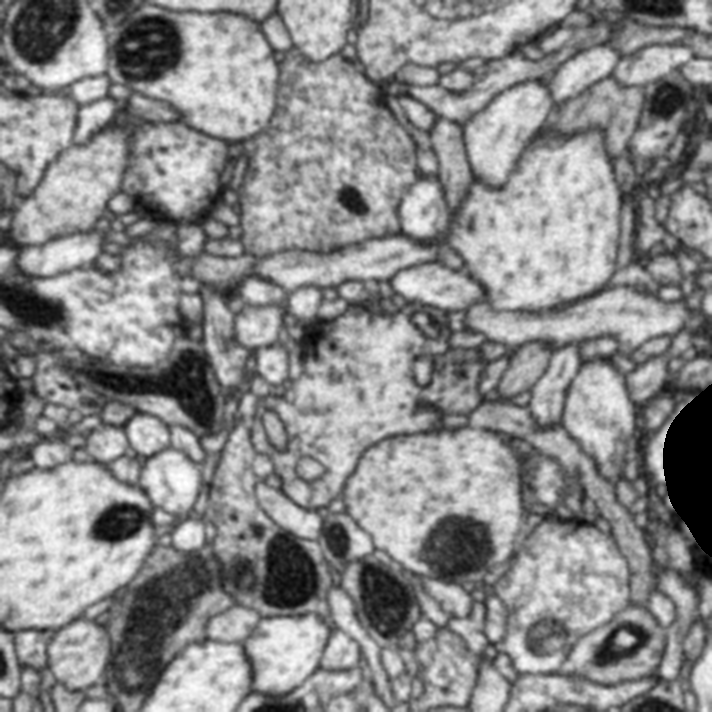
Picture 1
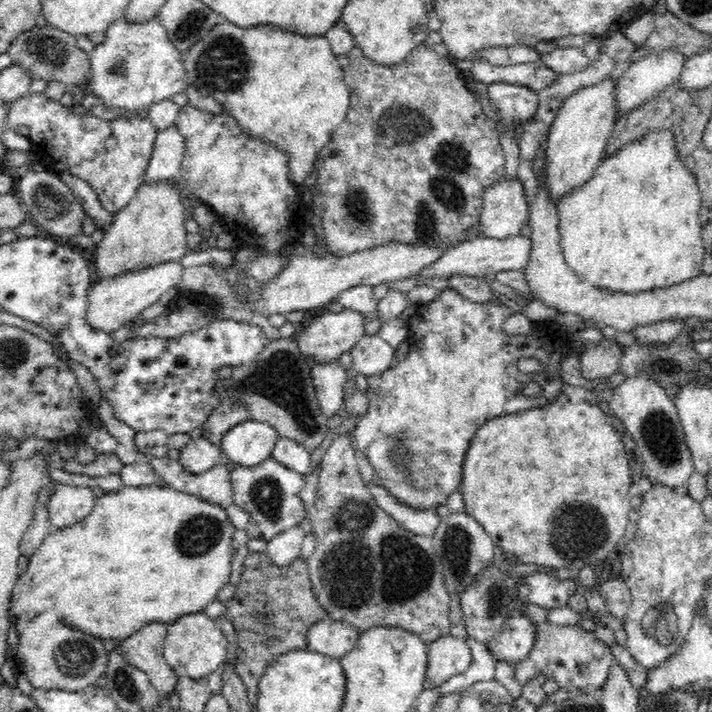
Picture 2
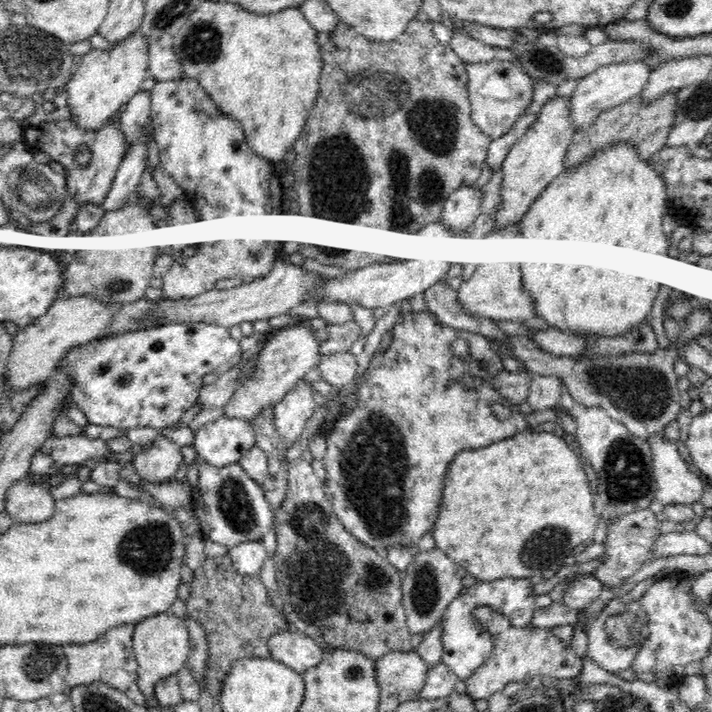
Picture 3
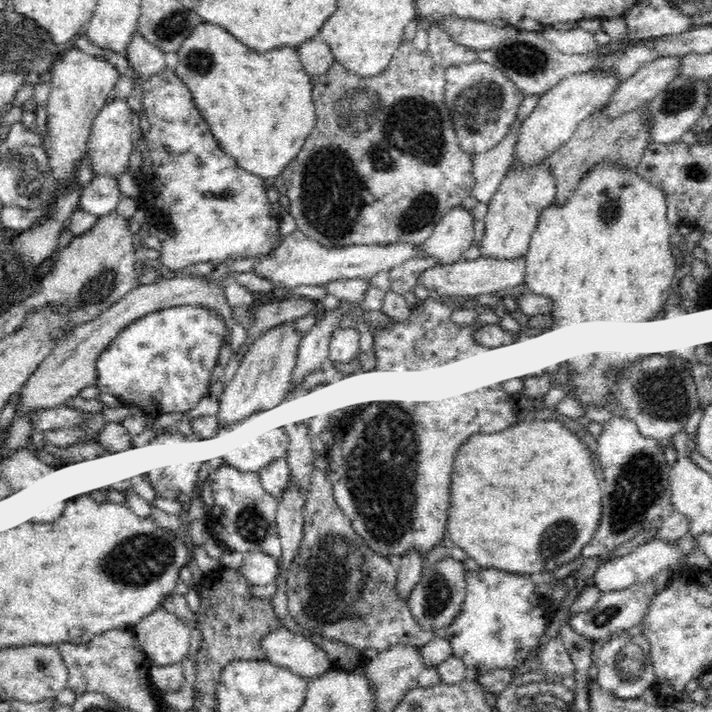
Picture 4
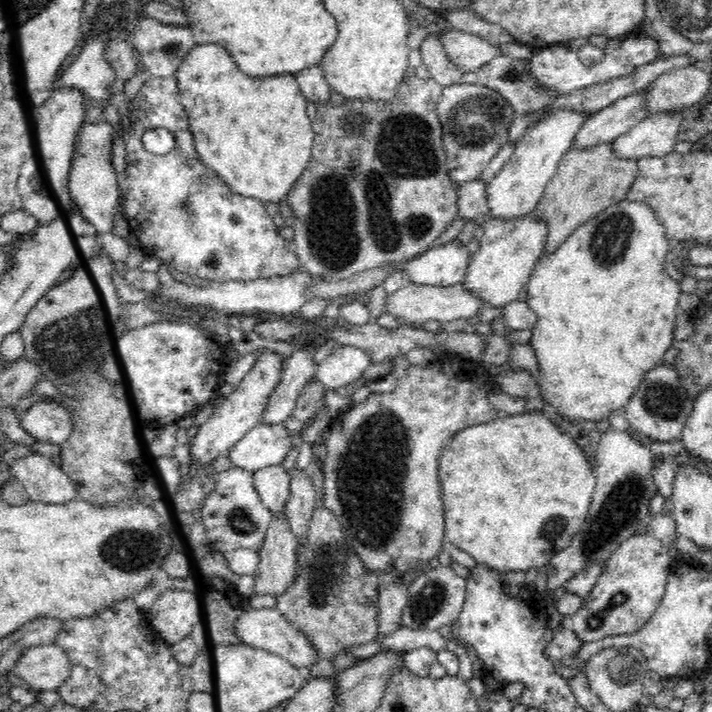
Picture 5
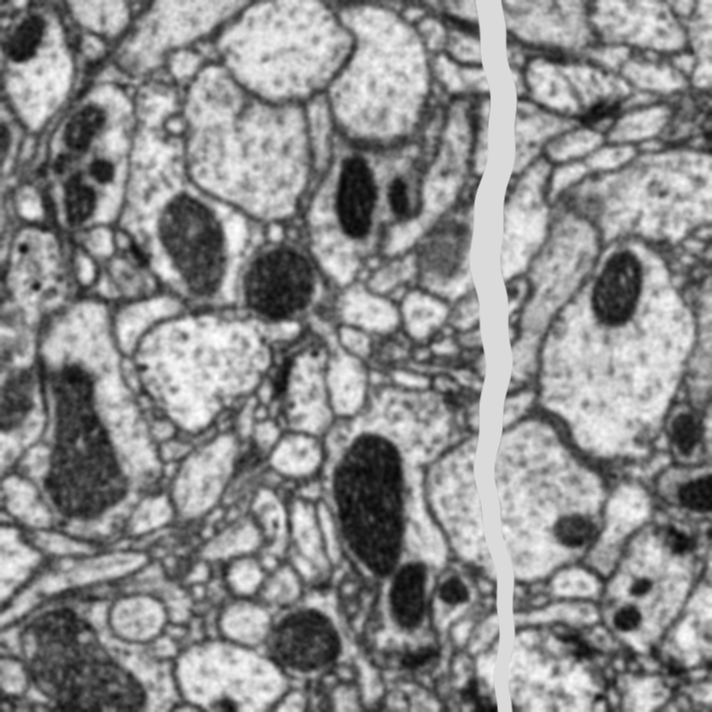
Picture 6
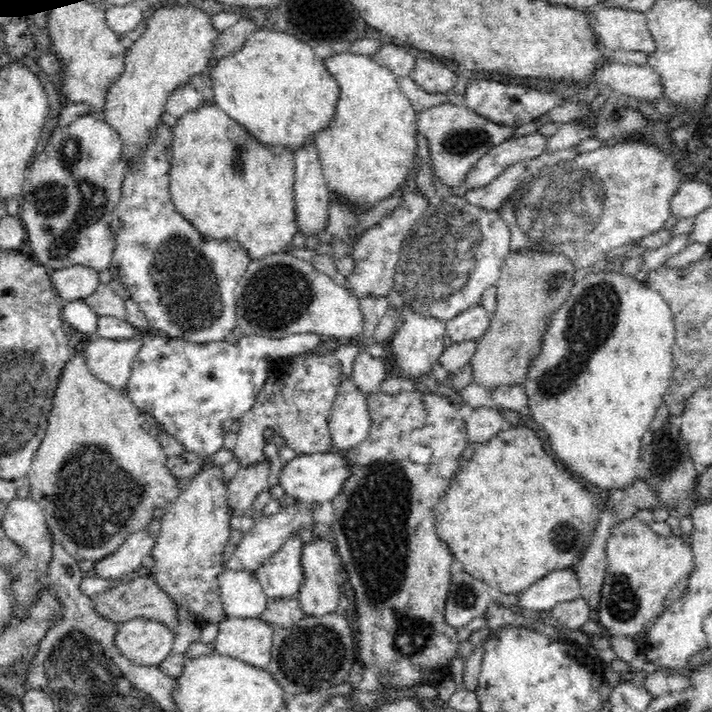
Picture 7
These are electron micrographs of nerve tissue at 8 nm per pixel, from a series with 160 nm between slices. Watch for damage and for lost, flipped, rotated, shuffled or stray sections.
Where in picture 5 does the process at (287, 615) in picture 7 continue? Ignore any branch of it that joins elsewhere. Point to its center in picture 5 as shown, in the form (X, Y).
(278, 568)

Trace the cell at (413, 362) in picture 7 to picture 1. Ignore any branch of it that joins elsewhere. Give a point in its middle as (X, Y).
(424, 212)

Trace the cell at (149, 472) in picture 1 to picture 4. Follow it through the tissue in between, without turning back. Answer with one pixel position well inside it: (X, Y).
(244, 517)

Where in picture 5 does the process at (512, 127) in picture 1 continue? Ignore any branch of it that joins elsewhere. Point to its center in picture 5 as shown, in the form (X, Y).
(510, 250)

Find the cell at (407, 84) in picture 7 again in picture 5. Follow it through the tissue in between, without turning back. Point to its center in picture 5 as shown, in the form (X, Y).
(511, 77)

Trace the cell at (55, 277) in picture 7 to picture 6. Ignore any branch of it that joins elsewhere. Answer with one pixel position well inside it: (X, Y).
(100, 243)

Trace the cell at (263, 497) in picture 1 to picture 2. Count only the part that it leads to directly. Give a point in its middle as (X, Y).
(423, 521)

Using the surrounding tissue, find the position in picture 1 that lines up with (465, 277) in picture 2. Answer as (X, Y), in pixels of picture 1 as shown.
(376, 304)

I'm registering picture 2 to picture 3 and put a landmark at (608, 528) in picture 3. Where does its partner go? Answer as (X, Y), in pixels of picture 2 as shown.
(647, 522)

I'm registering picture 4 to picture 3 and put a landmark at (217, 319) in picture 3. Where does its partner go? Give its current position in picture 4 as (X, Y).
(208, 294)

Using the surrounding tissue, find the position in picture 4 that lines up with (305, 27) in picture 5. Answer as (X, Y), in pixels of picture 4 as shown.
(310, 16)

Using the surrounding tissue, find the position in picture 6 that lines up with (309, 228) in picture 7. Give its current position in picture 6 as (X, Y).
(319, 210)

